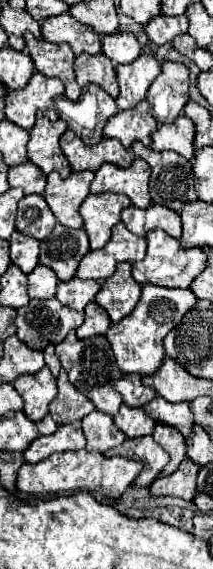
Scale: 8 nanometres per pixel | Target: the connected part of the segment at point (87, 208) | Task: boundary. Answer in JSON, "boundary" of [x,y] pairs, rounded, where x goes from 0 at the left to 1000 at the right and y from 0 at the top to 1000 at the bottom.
{"boundary":[[[413,341],[376,362],[394,383],[394,404],[423,418],[423,439],[488,436],[516,422],[526,397],[563,387],[563,373],[610,362],[610,348],[582,341]]]}

